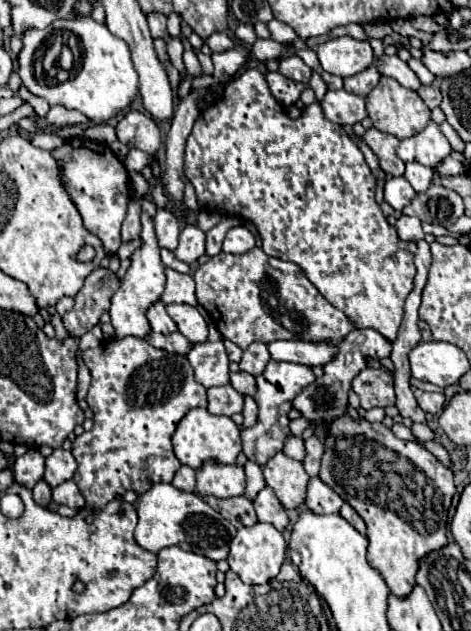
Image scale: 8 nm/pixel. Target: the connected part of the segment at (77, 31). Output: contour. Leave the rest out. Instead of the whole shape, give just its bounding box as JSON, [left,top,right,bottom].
[19,17,139,123]

